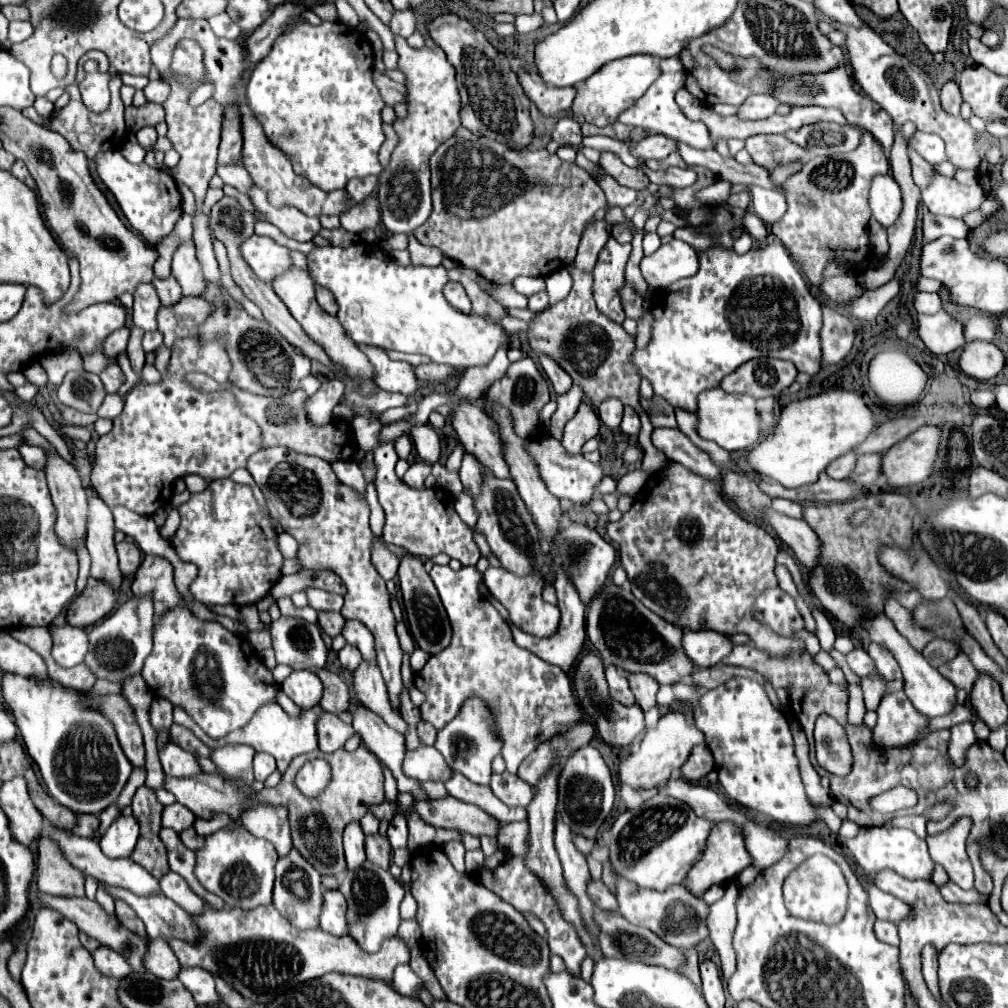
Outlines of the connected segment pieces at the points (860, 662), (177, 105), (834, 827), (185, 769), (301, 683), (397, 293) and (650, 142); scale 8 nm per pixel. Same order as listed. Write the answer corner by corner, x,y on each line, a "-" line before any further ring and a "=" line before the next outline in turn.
856,647
852,653
848,653
846,655
846,661
848,661
848,665
850,665
850,669
856,673
856,675
860,675
860,677
866,677
866,675
870,675
870,673
874,673
876,669
876,665
874,665
874,661
872,661
872,657
868,655
868,651
864,649
864,647
=
172,79
168,85
172,87
172,91
170,91
168,101
164,103
166,125
168,125
166,137
170,139
172,147
180,153
180,163
172,169
174,179
178,183
190,187
190,191
196,195
198,207
200,207
200,203
204,201
204,195
208,191
208,181
216,173
216,155
218,155
218,145
220,145
224,107
220,103
216,103
214,99
206,101
204,105
192,107
192,105
188,105
188,97
190,97
188,89
184,89
176,79
=
820,807
820,809
818,809
818,817
830,827
832,833
838,833
842,819
832,811
832,807
=
168,743
160,751
160,761
162,761
164,773
170,777
194,777
196,773
202,773
202,767
196,761
196,757
174,743
=
292,671
290,677
282,683
282,691
300,707
312,709
322,699
322,681
312,671
=
356,241
348,249
316,247
308,253
308,265
314,283
334,293
340,307
338,319
360,345
418,353
440,365
468,369
488,365
494,353
512,341
502,325
478,315
464,315
444,299
442,287
448,271
442,265
402,267
378,245
364,241
=
660,133
650,135
646,139
642,139
638,145
630,147
634,157
642,157
642,159
664,159
670,153
676,151
678,141
672,141
670,137
664,137

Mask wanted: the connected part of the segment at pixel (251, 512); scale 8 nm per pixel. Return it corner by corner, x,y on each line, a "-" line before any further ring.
216,479
206,491
194,493
178,511
182,523
172,539
172,547
182,561
198,565
198,577
190,585
198,601
244,607
268,595
280,579
282,555
276,545
276,531
258,507
250,485

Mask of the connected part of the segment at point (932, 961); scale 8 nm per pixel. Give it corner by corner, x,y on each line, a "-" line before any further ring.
926,945
922,949
922,975
930,993
942,1003
940,993
938,993
938,983
936,983
936,971
938,971
938,953
936,949
932,949
932,945

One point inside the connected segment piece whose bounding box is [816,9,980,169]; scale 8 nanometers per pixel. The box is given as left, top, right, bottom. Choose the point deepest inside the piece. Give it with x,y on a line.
904,91

